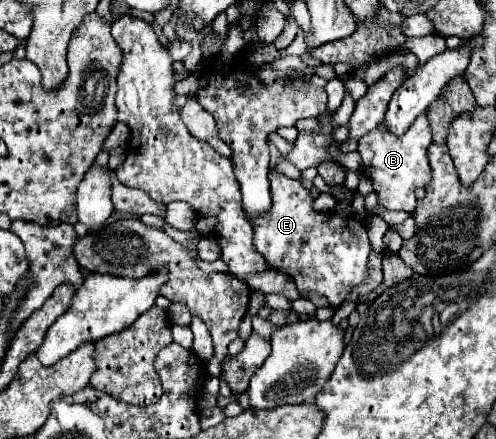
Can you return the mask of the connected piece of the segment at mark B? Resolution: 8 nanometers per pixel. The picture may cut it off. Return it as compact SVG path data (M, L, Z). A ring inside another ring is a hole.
M421 114L413 126L399 138L387 136L385 124L379 124L375 132L369 132L359 140L359 154L363 158L363 172L373 180L373 188L379 196L379 202L387 210L405 210L413 212L417 206L415 189L427 186L432 180L431 166L427 160L427 148L431 146L431 130L427 116Z

